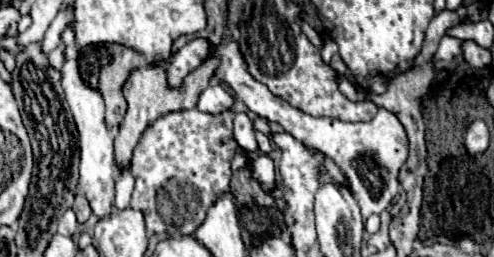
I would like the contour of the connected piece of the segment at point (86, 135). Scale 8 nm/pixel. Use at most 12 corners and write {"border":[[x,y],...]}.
{"border":[[73,20],[61,34],[63,90],[79,130],[93,214],[111,212],[117,166],[103,96],[83,82]]}

